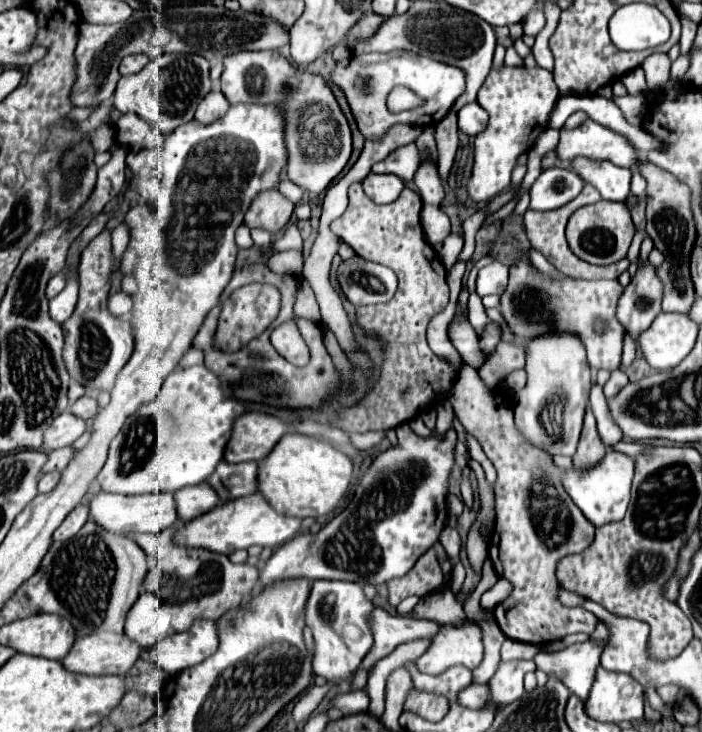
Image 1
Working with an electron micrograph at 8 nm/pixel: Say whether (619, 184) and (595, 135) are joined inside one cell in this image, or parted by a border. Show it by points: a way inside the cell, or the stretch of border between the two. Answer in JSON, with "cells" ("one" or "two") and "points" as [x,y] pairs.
{"cells":"two","points":[[570,162],[583,156],[589,159],[611,161],[616,166],[632,170]]}

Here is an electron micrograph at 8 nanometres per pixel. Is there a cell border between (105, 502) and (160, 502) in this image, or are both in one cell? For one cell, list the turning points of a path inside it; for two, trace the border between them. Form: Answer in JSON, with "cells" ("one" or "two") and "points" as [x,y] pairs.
{"cells":"one","points":[[135,513]]}

